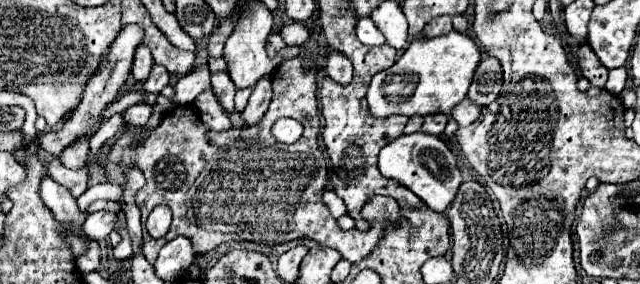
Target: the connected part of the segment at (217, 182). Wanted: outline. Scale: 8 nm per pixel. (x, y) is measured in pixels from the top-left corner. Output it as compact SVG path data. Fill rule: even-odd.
M310 37L304 45L298 45L300 53L292 59L284 59L276 71L272 73L272 103L268 113L264 115L260 125L252 125L252 127L232 127L228 131L216 133L216 131L208 131L204 127L204 123L200 121L200 117L196 115L196 111L172 111L166 113L164 119L160 121L160 125L156 129L150 129L146 133L146 129L138 127L130 127L124 135L120 135L104 153L102 153L102 163L100 167L106 173L108 183L118 183L124 185L126 183L126 173L124 169L130 167L130 163L134 167L138 167L144 177L146 177L146 185L136 193L136 205L142 211L142 227L144 227L144 257L154 263L158 257L158 251L164 243L168 243L170 239L184 235L188 239L192 239L194 251L196 253L208 253L210 249L214 249L220 243L226 241L262 241L262 243L286 243L292 239L300 239L300 237L310 237L314 241L318 241L320 245L332 247L336 249L346 261L350 263L358 263L364 257L368 257L378 241L384 237L386 233L386 225L396 225L400 219L400 205L396 201L392 201L390 197L380 195L380 214L374 214L374 211L365 212L361 210L361 216L371 225L377 226L377 220L380 220L380 231L364 231L360 233L358 229L350 229L350 231L342 231L336 221L332 219L332 215L328 213L326 205L322 203L322 193L328 181L328 169L326 169L326 161L318 149L318 133L320 133L320 117L318 117L318 105L316 105L316 69L310 67L308 71L304 71L302 61L304 57L310 53L310 57L320 57L320 45L314 37ZM278 117L292 117L296 121L300 121L304 125L304 135L298 139L298 143L292 145L284 145L278 143L272 133L270 127ZM134 135L138 135L140 139L144 139L142 143L130 147L130 139L134 139ZM156 205L168 205L172 209L172 227L170 231L162 237L162 239L154 239L146 233L146 217L148 213L156 207Z

